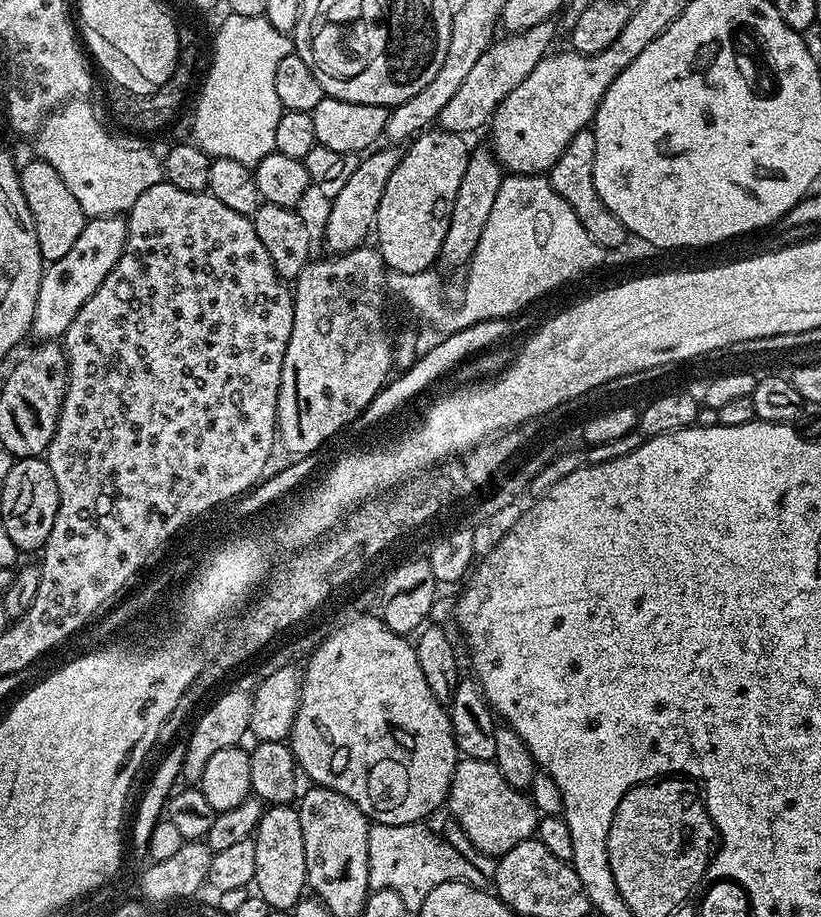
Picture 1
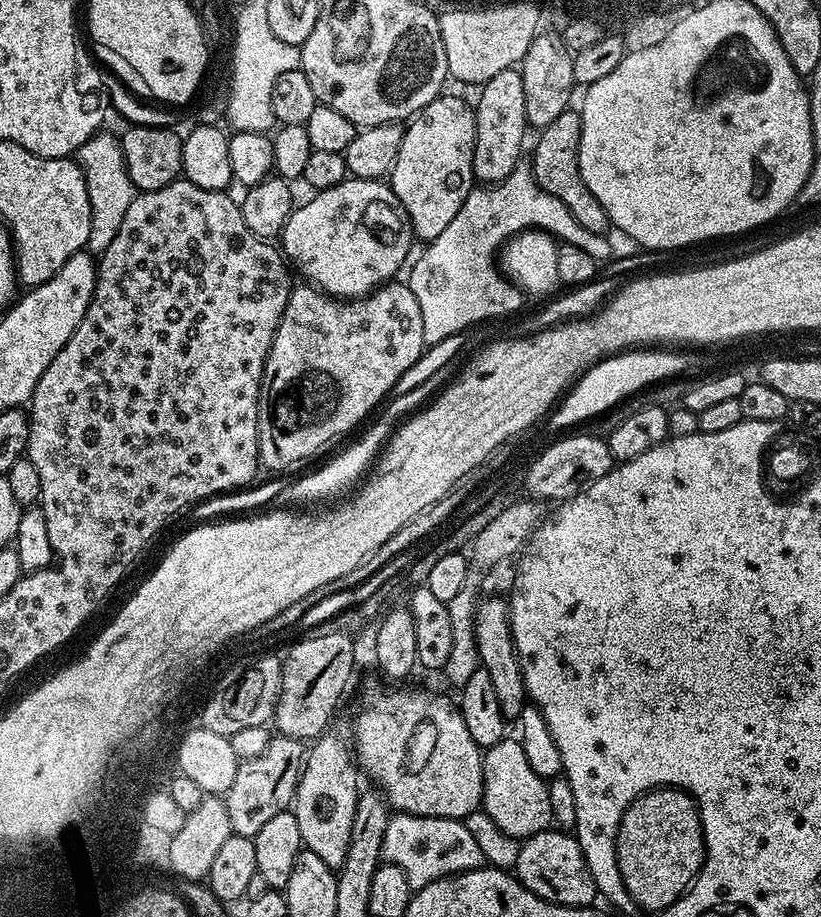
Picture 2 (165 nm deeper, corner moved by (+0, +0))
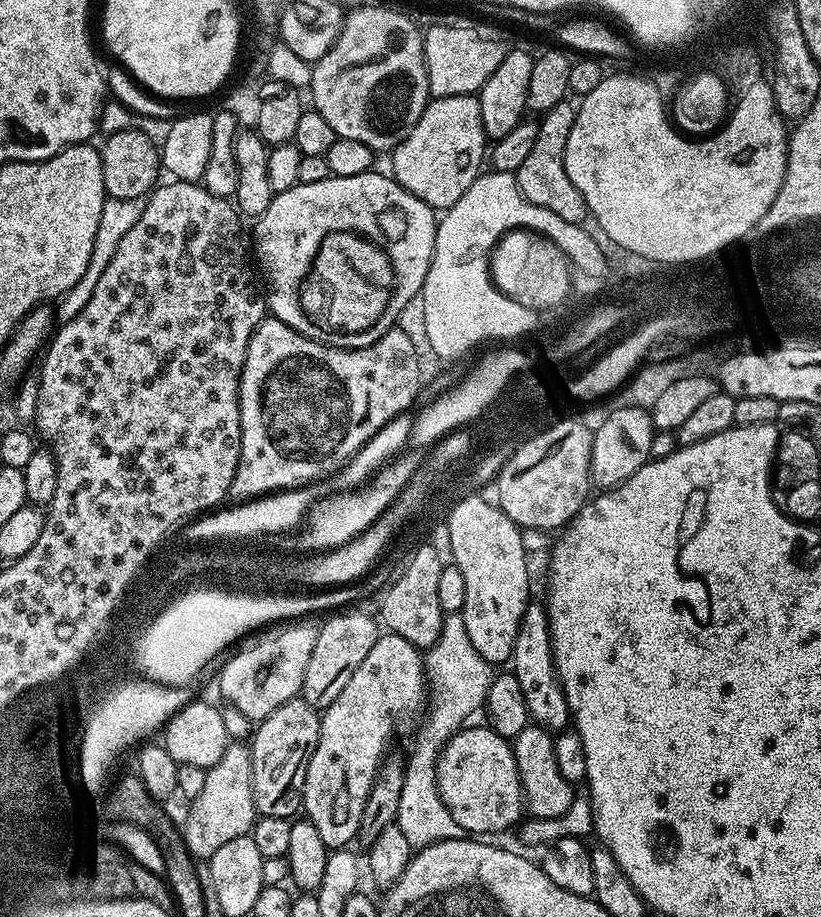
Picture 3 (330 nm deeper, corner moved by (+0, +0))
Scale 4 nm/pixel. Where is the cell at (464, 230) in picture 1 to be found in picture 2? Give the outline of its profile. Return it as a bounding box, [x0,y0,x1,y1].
[472,68,530,185]

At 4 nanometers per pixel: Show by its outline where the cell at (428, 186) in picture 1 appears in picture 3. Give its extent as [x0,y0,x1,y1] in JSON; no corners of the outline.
[390,96,486,210]

